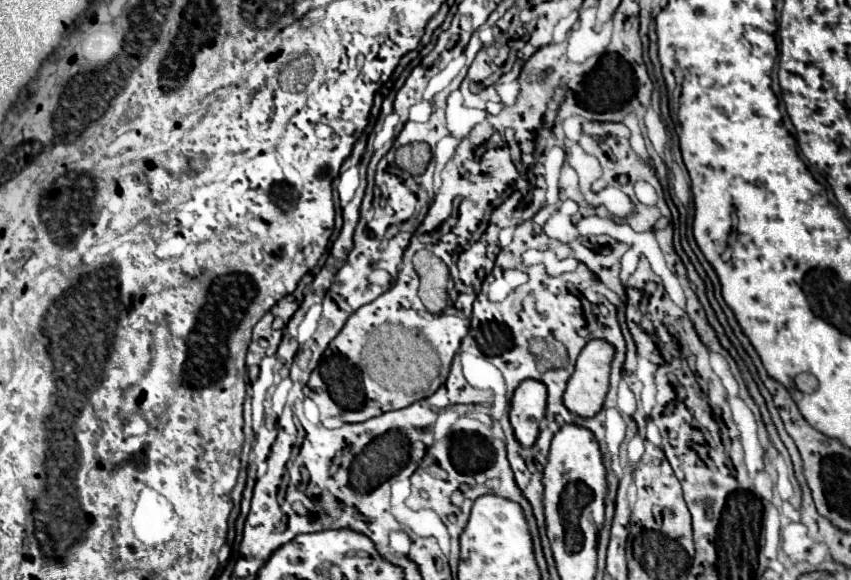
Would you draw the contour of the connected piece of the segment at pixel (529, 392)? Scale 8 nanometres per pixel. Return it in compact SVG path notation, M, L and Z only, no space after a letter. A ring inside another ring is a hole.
M523 380L511 396L509 418L515 438L523 446L531 446L539 436L539 422L545 418L547 386L539 380Z

